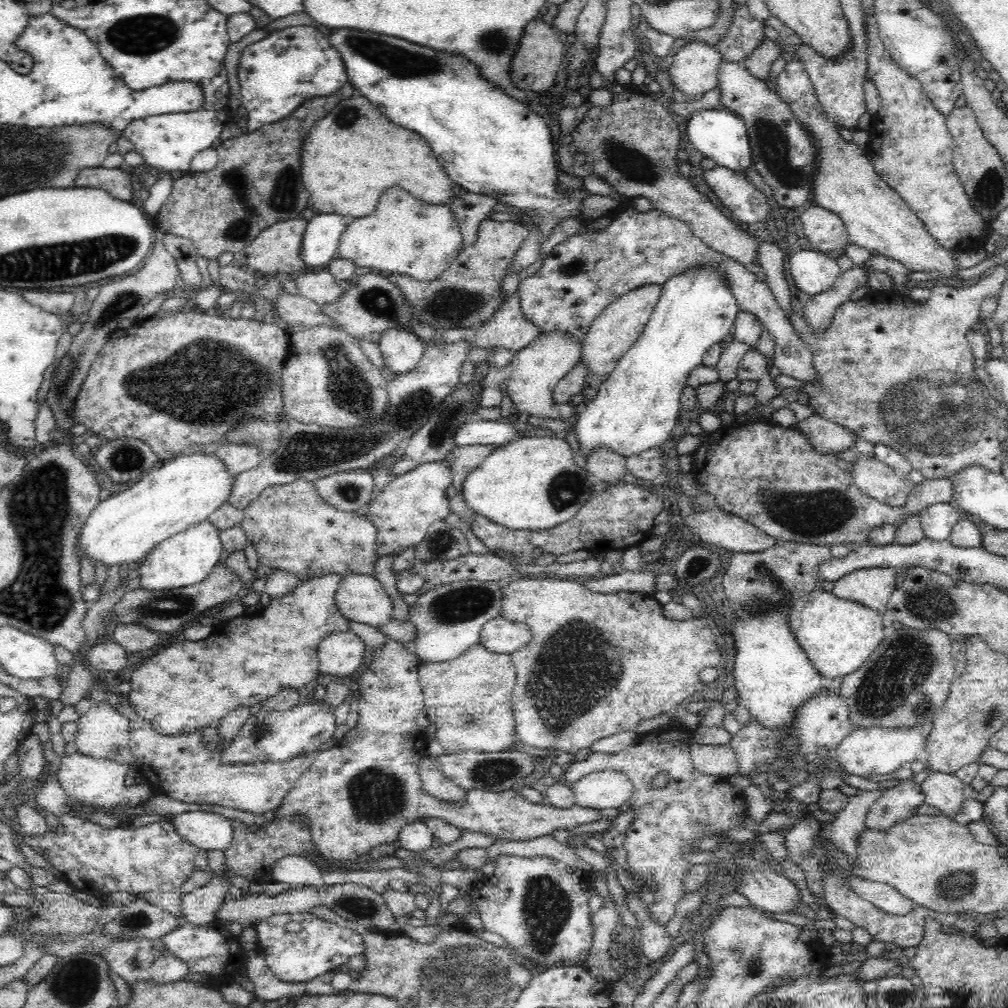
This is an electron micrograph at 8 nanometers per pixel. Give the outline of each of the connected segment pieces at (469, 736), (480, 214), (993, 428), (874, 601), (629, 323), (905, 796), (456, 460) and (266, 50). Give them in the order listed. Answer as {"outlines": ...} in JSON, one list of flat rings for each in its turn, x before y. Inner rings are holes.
{"outlines":[[[481,642,467,648,458,658,419,664,423,704,436,709,436,723,431,733,444,747,446,755,467,751,504,752,518,740,510,706,514,678,516,671,511,656,490,652]],[[467,192,454,197,454,194,452,194,448,206,462,232,461,250,476,242,480,224,486,220,487,214,490,210,493,210,496,204,499,204,498,200,490,197,490,195]],[[1000,264,991,270,986,276,971,281,967,287,962,285,954,285,938,281,931,289,931,298,926,304,917,303,909,296,904,297,901,293,894,290,891,291,874,291,869,290,862,300,853,301,848,299,843,302,832,318,832,324,828,326,826,332,815,332,805,320,803,312,792,313,789,318,794,331,801,338,802,342,812,352,814,361,814,369,818,372,818,380,816,382,804,382,803,390,809,395,809,404,813,408,816,415,824,417,826,420,843,425,844,428,852,430,858,437,862,437,871,443,882,443,899,452,908,460,912,460,912,469,920,470,923,477,928,480,936,478,946,478,952,476,960,469,971,464,978,464,992,472,1001,472,1003,463,1002,443,998,440,997,429,1003,424,1002,420,997,417,996,405,991,399,988,392,984,392,984,384,980,384,980,380,976,380,976,367,973,366,975,357,973,356,969,343,966,340,966,332,972,328,980,316,980,306,986,296,994,296,1001,291,1007,276,1007,265]],[[863,568,834,581,834,596,863,604,884,614,890,595,896,589,896,571,893,568]],[[658,284,640,286,632,292,619,296,596,317,586,333,585,340,581,343,580,361,586,367,584,387,598,388,608,378,620,358,632,348,637,338,642,334,656,303,660,300,662,290,663,286]],[[910,779,903,780,897,786,885,789,885,791,881,794,881,797,879,799,876,799,876,802,874,802,872,806,870,806,870,810,868,810,868,814,866,814,866,823,864,824,865,827,864,830,872,830,873,832,888,832,888,830,890,830,890,828,894,828,896,824,900,824,900,822,904,822,904,820,908,820,907,819,908,817,913,817,914,815,918,815,918,814,914,814,914,808,924,803,925,803,925,796,924,793,922,792,921,784,914,783,914,781,911,781]],[[498,445,458,446,444,458,444,464,450,465,452,471,451,487,462,496,462,483,472,469,475,469]],[[292,26,272,32,262,40,244,48,237,76,241,104,248,111,247,132,264,124,278,122,290,116,296,108,316,96,330,96,348,83,340,53,324,34,310,26]]]}

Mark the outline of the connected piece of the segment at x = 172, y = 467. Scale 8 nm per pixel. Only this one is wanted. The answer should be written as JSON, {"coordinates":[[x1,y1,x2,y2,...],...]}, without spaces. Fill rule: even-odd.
{"coordinates":[[181,453,174,456,172,460,166,460,162,466,156,467,145,473,137,483,126,488,124,492,111,494,107,500,98,503,98,506,88,515,87,521,83,524,77,545,79,556,88,556,92,564,99,562,106,567,121,564,137,565,141,559,157,544,184,532,186,528,207,520,222,503,227,503,232,494,232,485,235,483,235,476,230,476,225,469,223,460,215,454]]}

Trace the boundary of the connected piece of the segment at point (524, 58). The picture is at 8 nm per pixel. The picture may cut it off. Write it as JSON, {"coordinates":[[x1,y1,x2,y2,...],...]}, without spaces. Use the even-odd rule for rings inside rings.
{"coordinates":[[541,19,528,22,524,28,524,34,520,38,520,44,516,48,516,54,512,56,512,64,510,64,510,72,512,72,510,79,516,88,544,93,554,86,556,74,558,74,558,70,562,66,562,58,564,58,564,43,560,41,557,33,554,27]]}

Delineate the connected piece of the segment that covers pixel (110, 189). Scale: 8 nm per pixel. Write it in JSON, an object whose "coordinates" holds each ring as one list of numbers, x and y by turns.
{"coordinates":[[85,168,77,174,74,186,80,188,102,188,110,196,118,198,124,202,129,202,132,198,132,183,129,174,124,168]]}

